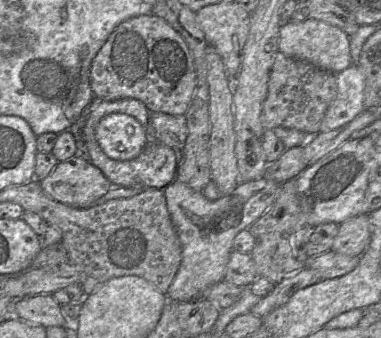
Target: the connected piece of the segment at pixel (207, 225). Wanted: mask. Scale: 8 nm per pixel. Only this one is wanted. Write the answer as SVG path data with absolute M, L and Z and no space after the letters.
M261 177L240 182L231 194L216 200L208 200L202 192L177 179L164 188L167 209L181 243L180 267L166 294L169 300L190 302L201 299L205 289L224 279L234 238L269 209L279 185Z

